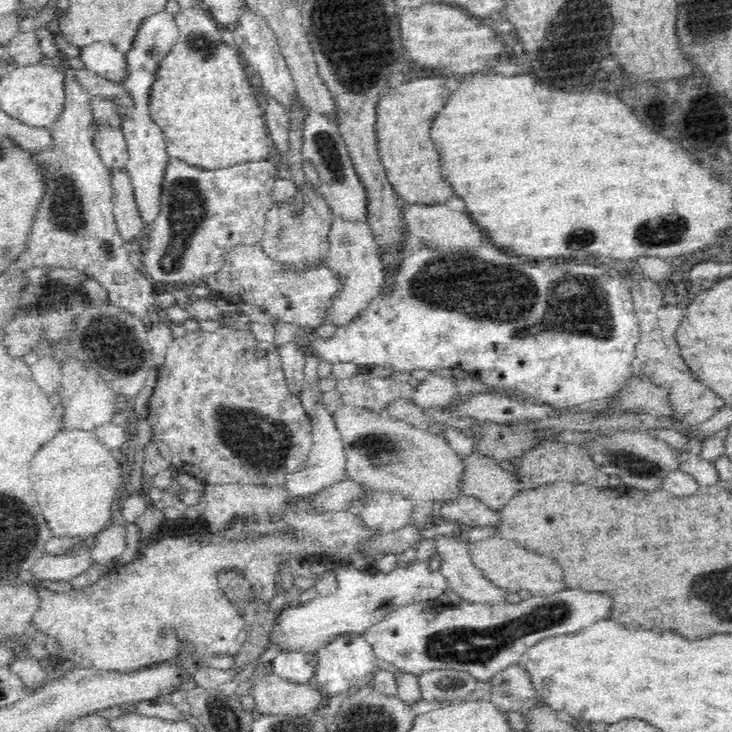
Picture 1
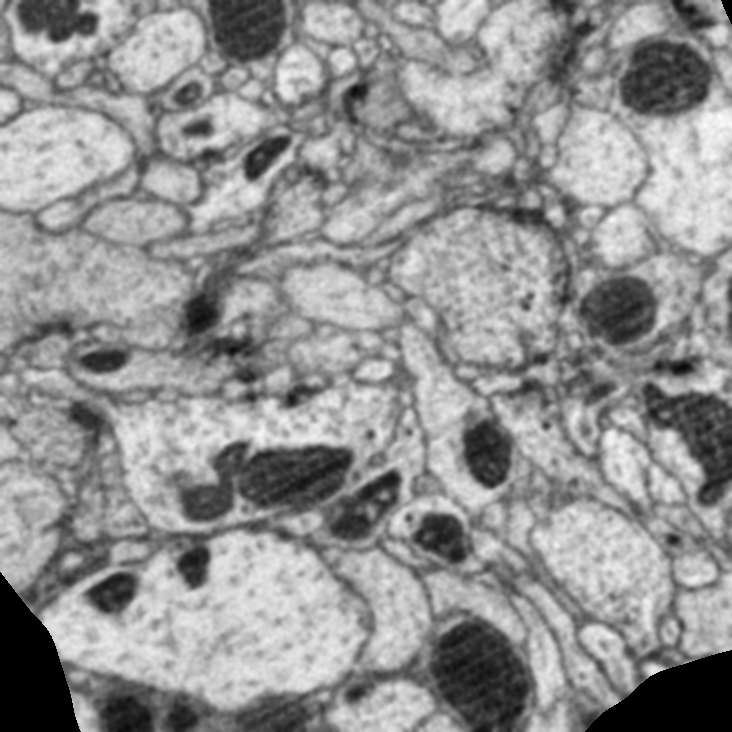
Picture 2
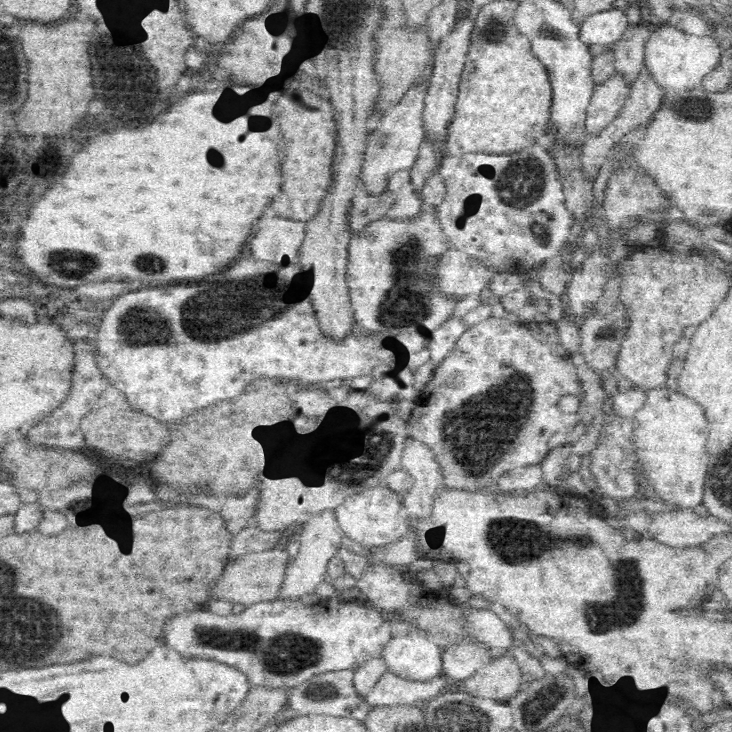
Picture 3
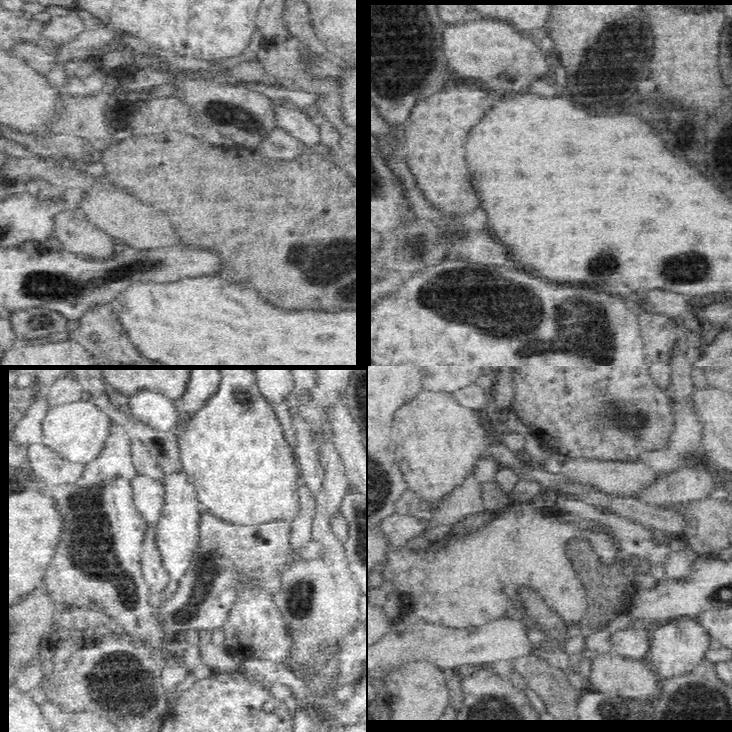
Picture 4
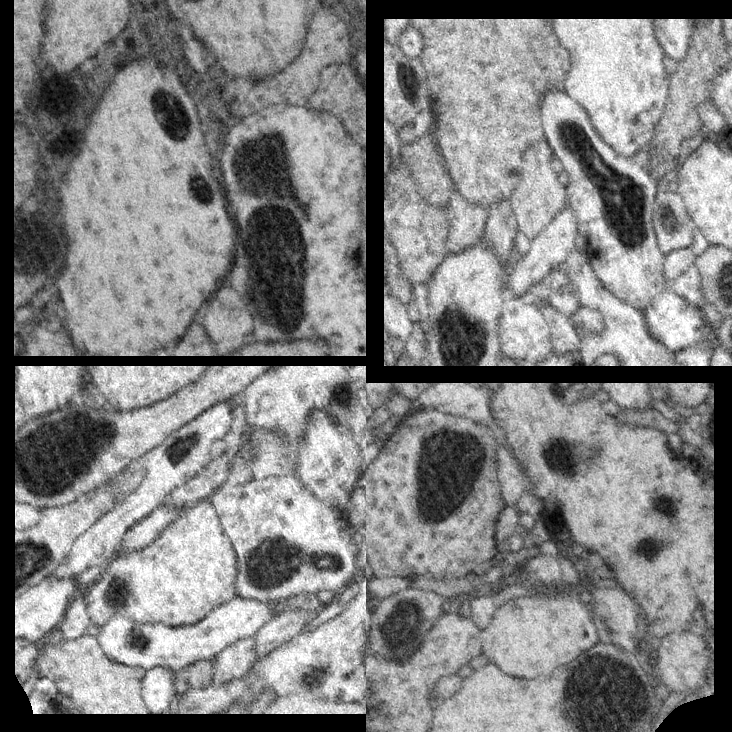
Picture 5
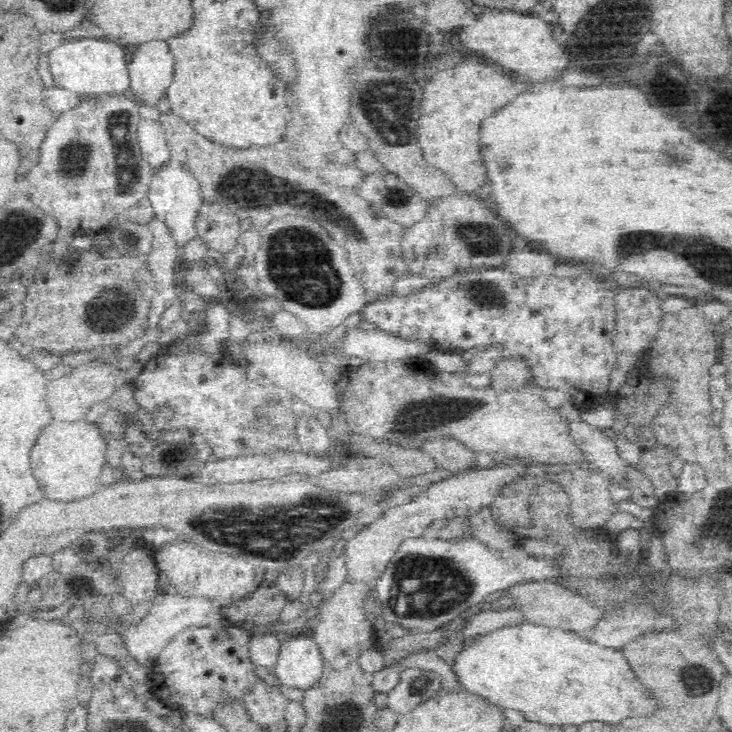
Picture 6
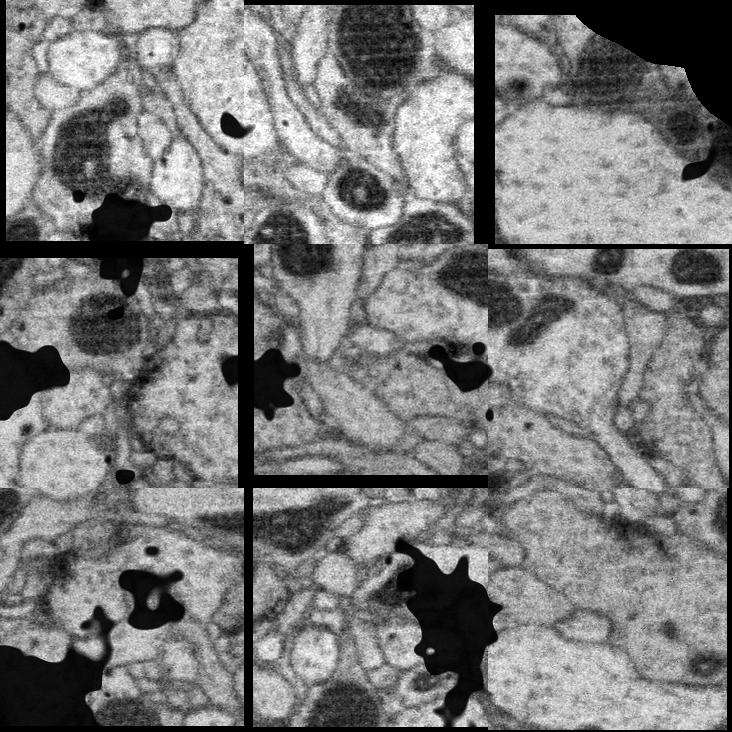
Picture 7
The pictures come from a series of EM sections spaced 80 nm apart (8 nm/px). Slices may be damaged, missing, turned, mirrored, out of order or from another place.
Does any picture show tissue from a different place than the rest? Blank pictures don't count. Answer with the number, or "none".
none

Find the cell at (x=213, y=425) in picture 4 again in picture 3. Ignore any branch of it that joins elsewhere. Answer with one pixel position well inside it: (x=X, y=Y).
(x=508, y=108)

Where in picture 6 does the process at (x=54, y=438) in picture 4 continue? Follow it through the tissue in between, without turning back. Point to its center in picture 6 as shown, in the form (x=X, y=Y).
(x=90, y=67)

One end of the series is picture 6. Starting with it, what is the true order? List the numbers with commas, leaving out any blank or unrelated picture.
6, 7, 2, 4, 1, 5, 3

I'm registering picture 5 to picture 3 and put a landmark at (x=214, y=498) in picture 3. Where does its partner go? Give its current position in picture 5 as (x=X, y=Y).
(x=450, y=195)

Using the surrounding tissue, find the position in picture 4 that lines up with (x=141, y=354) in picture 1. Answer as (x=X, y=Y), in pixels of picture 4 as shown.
(x=153, y=700)

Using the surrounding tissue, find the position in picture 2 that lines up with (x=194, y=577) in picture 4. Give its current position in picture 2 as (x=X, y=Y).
(x=596, y=436)

